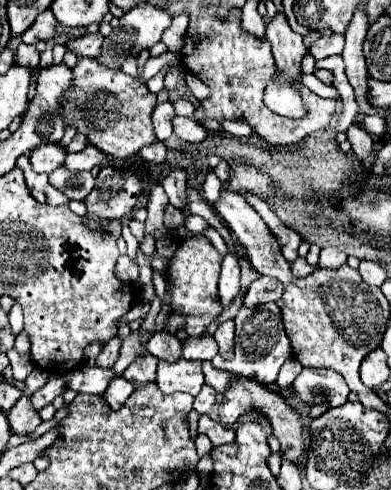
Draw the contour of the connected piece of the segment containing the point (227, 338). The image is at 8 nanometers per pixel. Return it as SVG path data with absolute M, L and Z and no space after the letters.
M225 321L217 327L215 331L215 341L219 345L219 353L225 357L225 359L231 359L233 357L233 337L235 337L235 321Z

